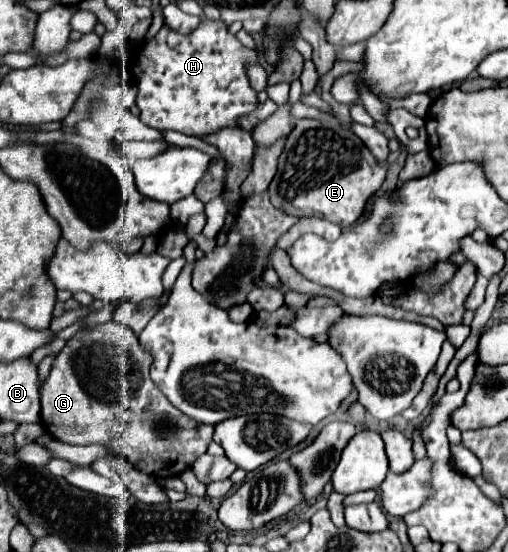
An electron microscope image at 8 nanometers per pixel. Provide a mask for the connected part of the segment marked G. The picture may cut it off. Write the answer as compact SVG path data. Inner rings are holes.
M103 323L75 333L55 357L51 373L41 387L41 423L49 435L69 445L107 445L117 457L139 455L145 461L155 459L167 463L157 477L179 475L193 465L193 461L207 451L213 439L213 425L199 423L179 409L175 409L149 377L151 357L145 353L135 333L121 323Z

